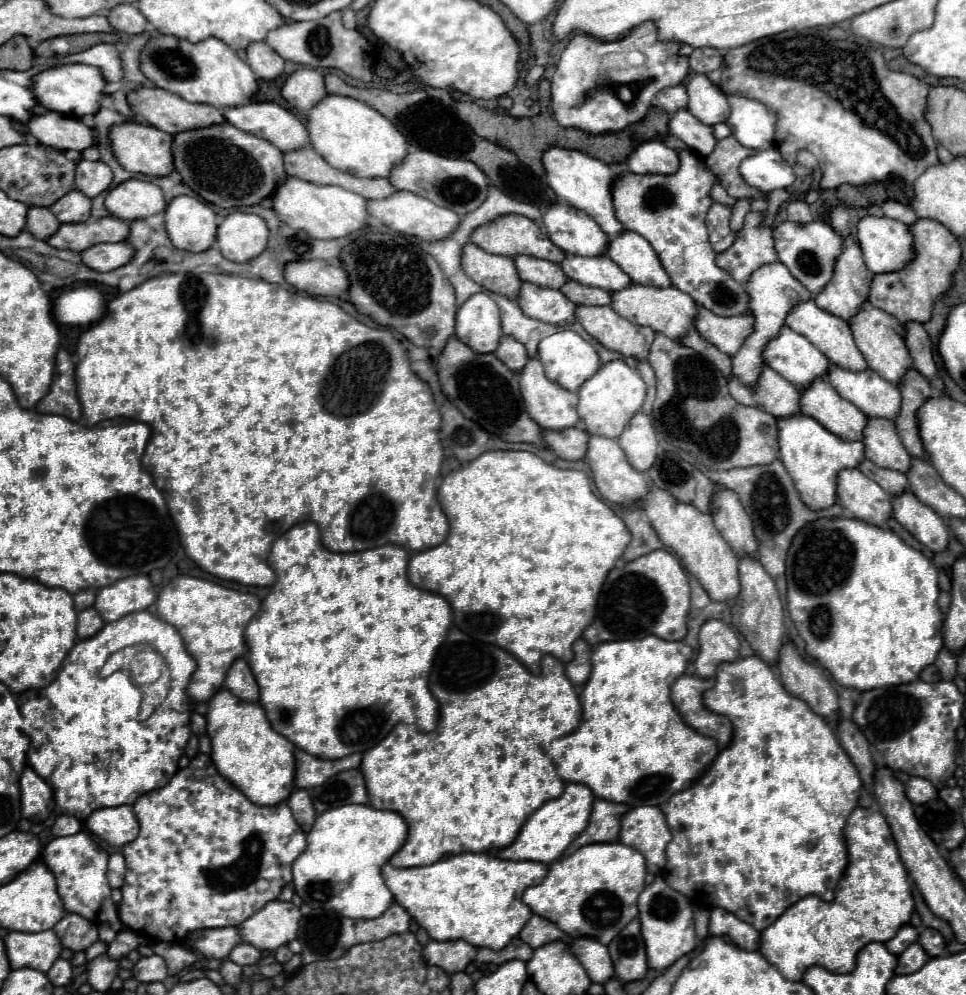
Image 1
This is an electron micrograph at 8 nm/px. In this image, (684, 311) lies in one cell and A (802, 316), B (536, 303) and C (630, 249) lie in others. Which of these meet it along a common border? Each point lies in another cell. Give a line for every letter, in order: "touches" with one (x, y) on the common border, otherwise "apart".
A: apart
B: apart
C: touches (650, 284)

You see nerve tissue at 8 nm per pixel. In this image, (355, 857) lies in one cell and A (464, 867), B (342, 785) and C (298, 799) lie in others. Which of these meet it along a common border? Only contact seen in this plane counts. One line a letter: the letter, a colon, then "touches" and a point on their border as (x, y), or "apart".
A: touches (386, 883)
B: touches (342, 805)
C: touches (312, 824)

